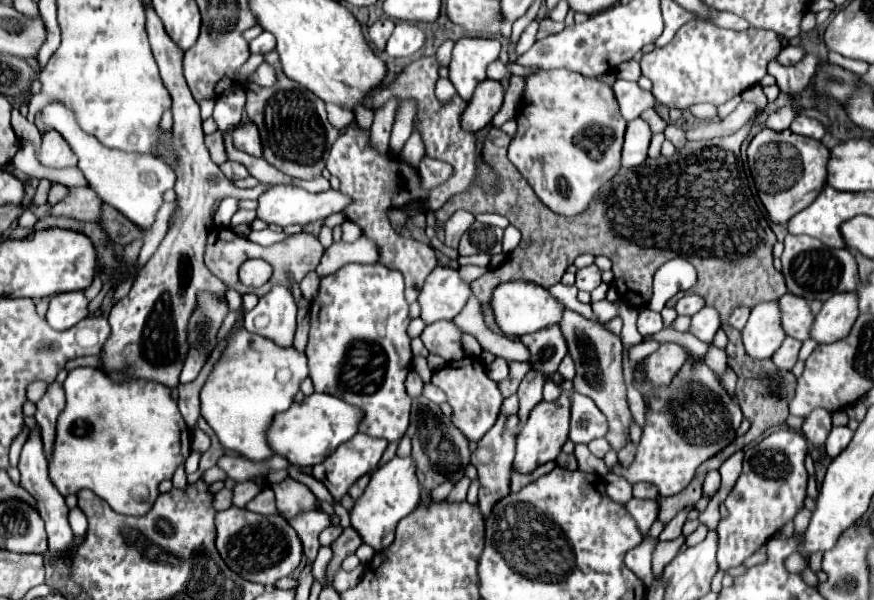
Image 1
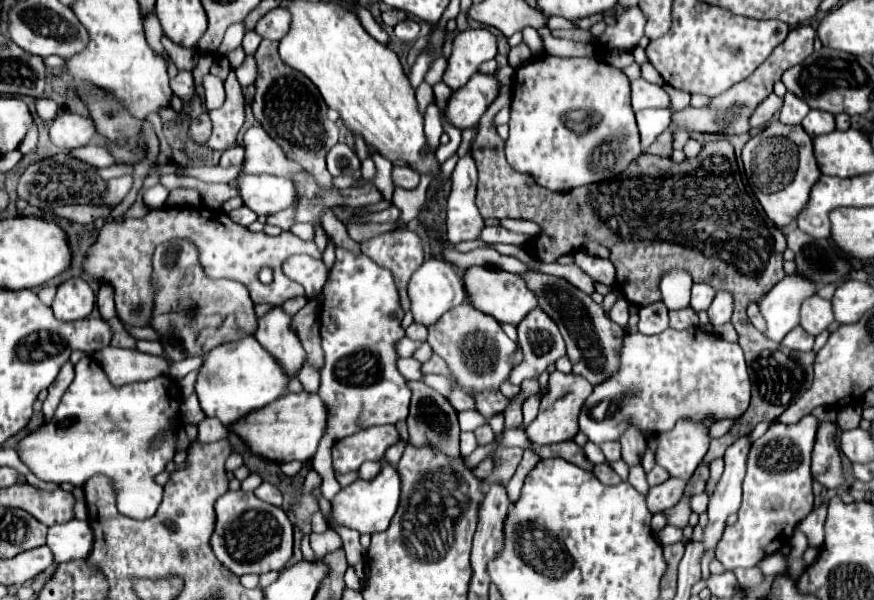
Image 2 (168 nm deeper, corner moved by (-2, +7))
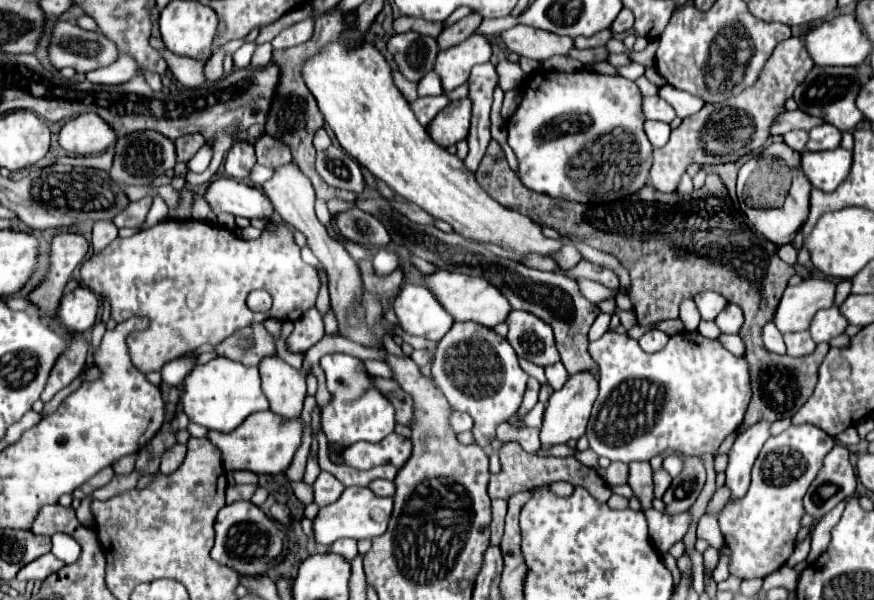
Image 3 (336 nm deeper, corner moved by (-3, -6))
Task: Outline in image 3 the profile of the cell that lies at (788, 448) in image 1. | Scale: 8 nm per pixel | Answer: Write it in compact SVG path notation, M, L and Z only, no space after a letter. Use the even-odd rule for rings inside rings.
M808 423L790 425L784 433L764 443L752 467L752 483L746 497L728 503L718 517L724 541L730 547L730 575L738 579L764 579L788 561L806 513L802 497L820 471L824 455L834 445L836 441L826 431Z

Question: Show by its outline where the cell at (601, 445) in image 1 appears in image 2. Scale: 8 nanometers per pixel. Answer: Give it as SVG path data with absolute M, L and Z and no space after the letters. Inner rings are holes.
M605 442L605 444L601 444L601 450L603 450L607 462L615 462L615 460L621 458L621 446L619 446L619 442Z

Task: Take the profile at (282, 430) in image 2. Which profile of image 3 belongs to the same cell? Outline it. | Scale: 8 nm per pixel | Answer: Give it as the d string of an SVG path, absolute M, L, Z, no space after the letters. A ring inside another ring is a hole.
M262 411L262 413L250 415L238 429L230 433L210 431L208 439L214 445L218 445L226 471L246 469L258 475L276 475L276 473L284 473L292 465L294 453L302 445L304 427L306 425L302 417L282 419L282 415L274 415L272 411Z

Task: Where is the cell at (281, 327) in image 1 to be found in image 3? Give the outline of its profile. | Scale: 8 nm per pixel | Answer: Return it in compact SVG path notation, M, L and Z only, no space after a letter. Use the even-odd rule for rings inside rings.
M268 355L260 363L260 377L270 409L288 419L298 417L306 397L306 375L278 355Z

